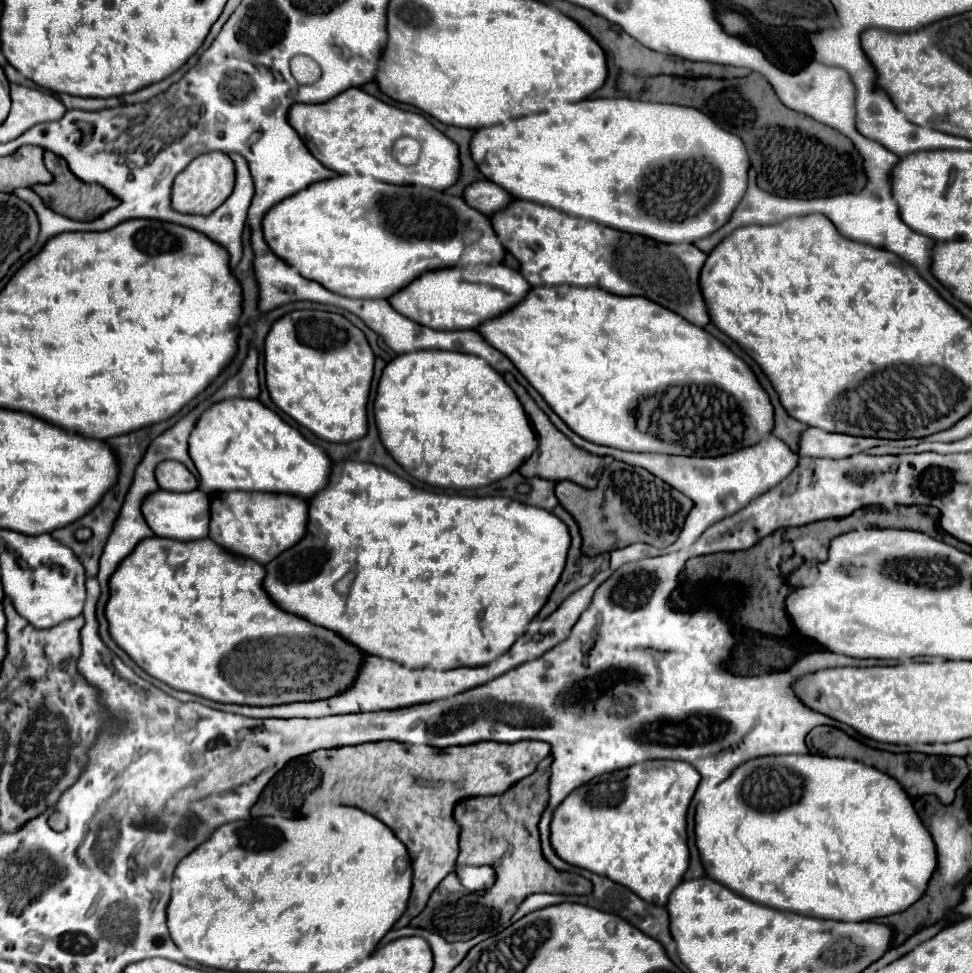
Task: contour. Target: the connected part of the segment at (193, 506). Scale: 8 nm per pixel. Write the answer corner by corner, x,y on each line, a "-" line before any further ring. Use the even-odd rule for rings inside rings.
156,490
142,500
140,510
150,530
160,538
198,540
208,536
208,496
200,490
194,490
194,492

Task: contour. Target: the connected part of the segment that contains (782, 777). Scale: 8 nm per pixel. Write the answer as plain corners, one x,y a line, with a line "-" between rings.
812,754
752,758
696,808
694,824
708,878
756,904
802,916
864,922
902,912
924,894
936,868
934,842
904,788
888,774
846,758

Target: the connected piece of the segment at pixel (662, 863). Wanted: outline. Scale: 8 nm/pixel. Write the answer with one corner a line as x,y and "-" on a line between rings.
648,760
624,770
600,774
572,790
552,812
550,844
564,862
622,884
644,902
666,906
668,894
682,882
688,866
686,810
698,782
700,774
690,764
678,760

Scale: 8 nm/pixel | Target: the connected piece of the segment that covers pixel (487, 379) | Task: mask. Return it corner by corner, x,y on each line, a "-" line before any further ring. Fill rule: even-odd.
416,350
390,360
378,382
374,418
384,448
410,476
450,490
482,488
506,478
532,456
538,444
514,390
486,360
462,352

